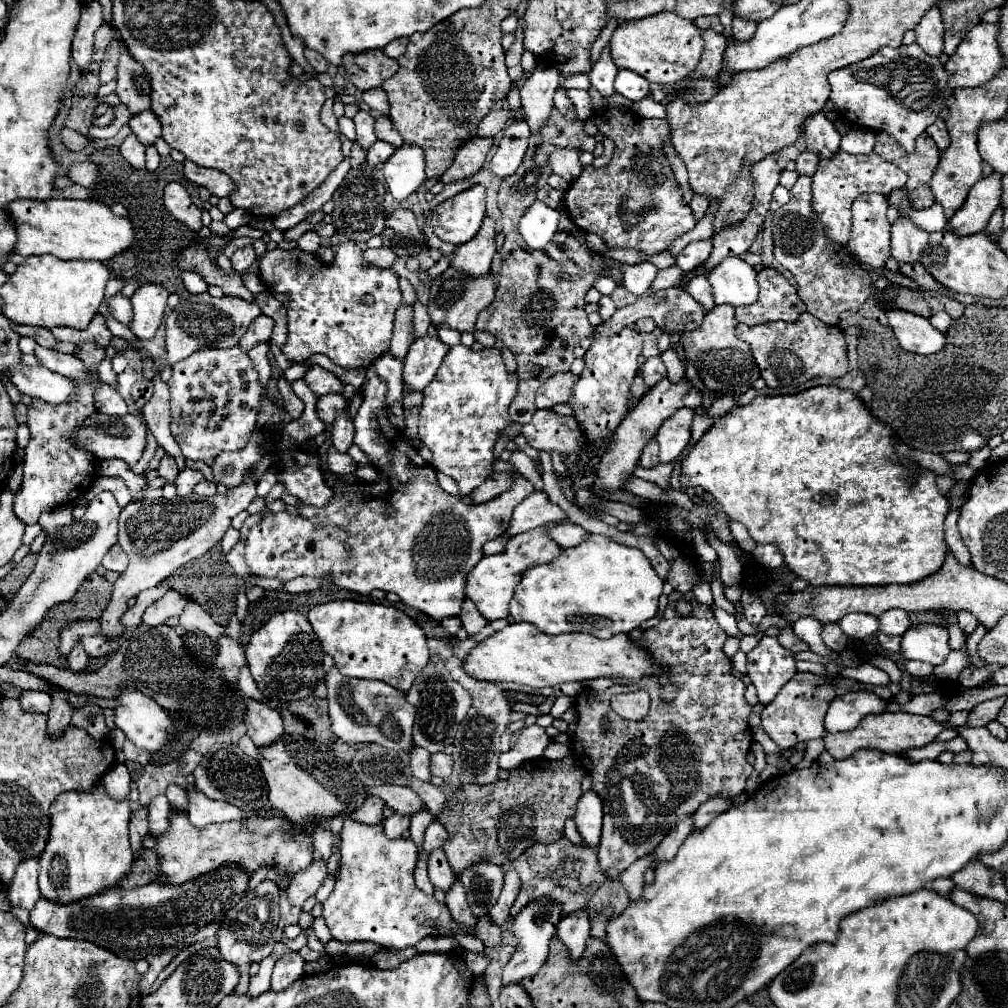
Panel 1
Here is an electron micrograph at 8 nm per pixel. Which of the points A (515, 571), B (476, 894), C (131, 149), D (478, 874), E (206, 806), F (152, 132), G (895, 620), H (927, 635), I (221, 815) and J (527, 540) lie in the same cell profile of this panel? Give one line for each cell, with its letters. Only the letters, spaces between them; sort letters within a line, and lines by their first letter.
A J
B D
C
E I
F
G
H

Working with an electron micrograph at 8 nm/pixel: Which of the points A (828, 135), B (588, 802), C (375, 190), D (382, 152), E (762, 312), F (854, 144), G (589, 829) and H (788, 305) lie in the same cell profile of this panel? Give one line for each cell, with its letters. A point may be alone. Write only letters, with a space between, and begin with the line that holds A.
A
B G
C D
E H
F

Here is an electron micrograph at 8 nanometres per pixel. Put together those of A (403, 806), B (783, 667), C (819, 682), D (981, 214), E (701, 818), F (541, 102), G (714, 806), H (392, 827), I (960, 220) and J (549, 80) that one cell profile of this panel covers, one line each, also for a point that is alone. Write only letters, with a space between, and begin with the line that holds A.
A
B
C
D I
E G
F J
H

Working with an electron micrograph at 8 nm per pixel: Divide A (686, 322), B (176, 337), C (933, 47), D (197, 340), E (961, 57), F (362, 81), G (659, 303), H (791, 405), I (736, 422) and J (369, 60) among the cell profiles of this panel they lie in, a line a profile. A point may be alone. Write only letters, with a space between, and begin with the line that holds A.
A G
B D
C
E
F J
H I

